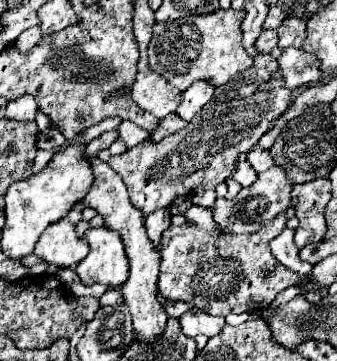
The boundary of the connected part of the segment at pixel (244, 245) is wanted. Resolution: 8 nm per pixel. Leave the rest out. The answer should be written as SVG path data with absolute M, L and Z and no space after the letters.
M279 214L255 234L221 234L221 238L213 238L211 234L189 222L185 222L183 226L169 226L161 234L159 242L159 294L169 300L189 302L213 316L267 308L281 290L301 282L299 274L291 272L273 258L267 244L267 240L275 238L285 228L285 222L285 216Z

